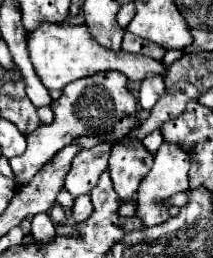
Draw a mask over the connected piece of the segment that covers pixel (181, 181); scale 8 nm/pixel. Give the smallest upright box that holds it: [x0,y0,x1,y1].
[137,143,191,227]

